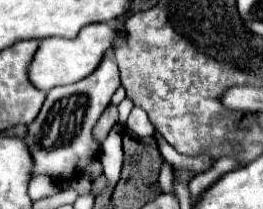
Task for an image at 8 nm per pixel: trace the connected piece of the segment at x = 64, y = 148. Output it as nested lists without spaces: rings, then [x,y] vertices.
[[[109,51],[103,57],[103,63],[87,77],[75,85],[55,87],[47,93],[47,99],[41,107],[39,117],[29,125],[29,133],[25,143],[31,149],[35,167],[33,175],[49,175],[53,179],[71,179],[83,171],[87,163],[97,157],[99,145],[91,137],[91,129],[109,105],[111,95],[119,87],[119,67],[115,63],[113,53]]]

